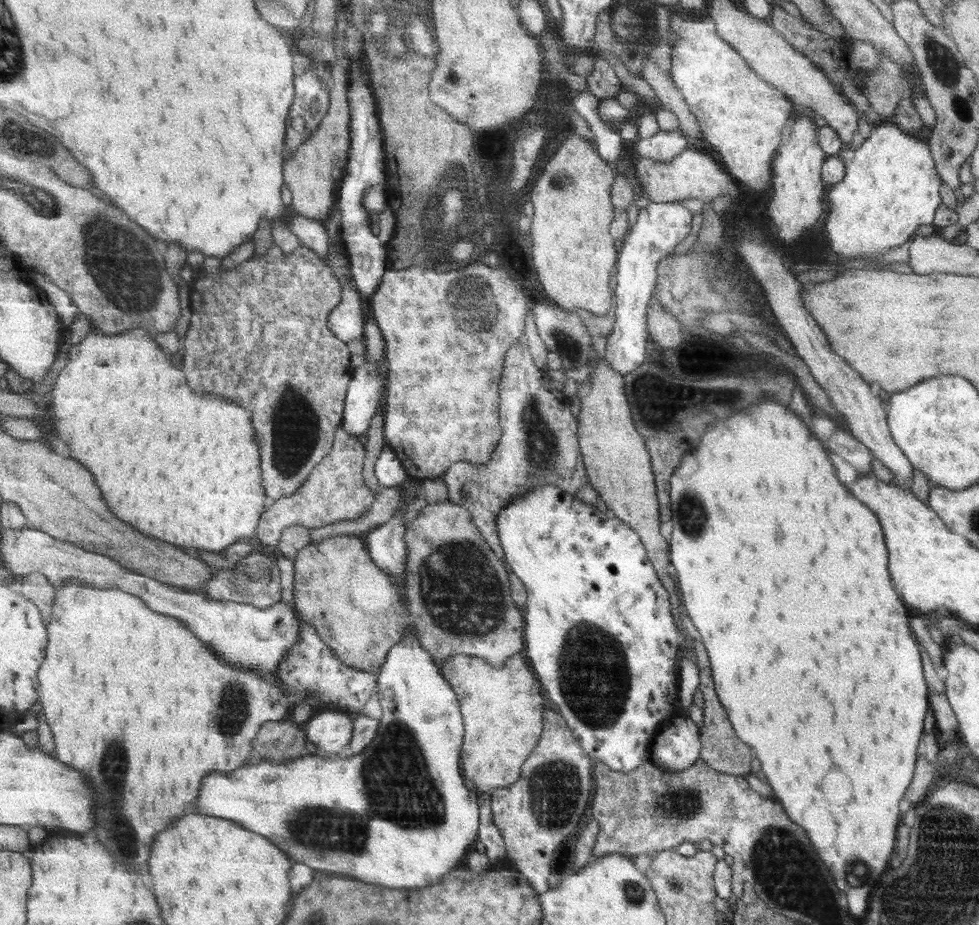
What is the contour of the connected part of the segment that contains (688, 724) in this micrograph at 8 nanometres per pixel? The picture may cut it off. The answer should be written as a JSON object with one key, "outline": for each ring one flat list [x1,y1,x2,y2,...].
{"outline":[[689,715,673,717,655,737,651,751,654,766,667,771,682,771,699,760,699,727]]}

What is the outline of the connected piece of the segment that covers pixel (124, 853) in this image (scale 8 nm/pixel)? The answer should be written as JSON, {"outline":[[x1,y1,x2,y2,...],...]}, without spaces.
{"outline":[[71,579,71,581,65,581,65,585,57,589,55,601,53,619,47,626,48,648,46,650,46,660,43,661,42,667,39,669,38,678,40,682,40,704,45,717,47,717,47,722,51,725,51,730,54,731,56,757,63,760,63,762,67,762,67,764,71,764,75,770,83,772,86,776,91,776,91,780,93,780,93,784,99,792,99,796,95,796,95,810,99,812,97,814,99,820,93,826,96,830,96,837,103,842,103,845,111,851,116,859,126,863,129,869,137,869,139,872,143,866,150,868,151,849,154,848,155,836,159,836,159,833,163,830,171,828,175,821,179,821,179,817,183,817,190,811,192,806,195,806,195,801,199,800,199,789,203,786,203,778,207,777,211,771,235,772,235,770,254,760,256,755,254,740,262,726,269,721,288,720,293,707,305,700,307,690,311,690,311,694,315,696,314,702,321,702,323,705,327,704,327,706,333,704,334,707,341,710,360,714,365,710,365,706,369,704,369,700,373,698,375,688,378,687,378,674,371,674,347,666,347,663,344,663,334,653,333,648,323,642,323,638,314,630,314,627,311,627,300,618,298,620,301,623,301,626,299,626,299,631,301,631,299,633,299,643,295,643,287,651,287,657,283,657,283,661,279,662,278,674,281,682,283,682,283,687,281,687,281,685,273,685,267,679,263,680,263,676,259,676,255,670,243,670,243,668,231,665,225,657,221,657,221,653,211,649,211,646,207,645,202,638,188,630,183,622,169,615,155,612,141,597,117,589,117,587,101,589,91,587,91,585,87,585,79,579]]}

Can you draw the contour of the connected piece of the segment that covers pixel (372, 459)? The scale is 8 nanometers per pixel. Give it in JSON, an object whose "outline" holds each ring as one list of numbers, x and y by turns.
{"outline":[[381,400,381,406,379,406,379,414,375,416,370,429,364,437,366,443,367,454,365,458,365,481,370,488,374,491,380,492,382,486,376,476,376,462,381,456,383,448,385,448,386,436,385,436,385,413,384,408,386,402]]}

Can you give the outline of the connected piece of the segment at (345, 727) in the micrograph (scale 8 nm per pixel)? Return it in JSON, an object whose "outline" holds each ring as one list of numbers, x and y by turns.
{"outline":[[337,711,322,712,309,719,305,732,309,744,327,752,341,752,353,740,354,720]]}

